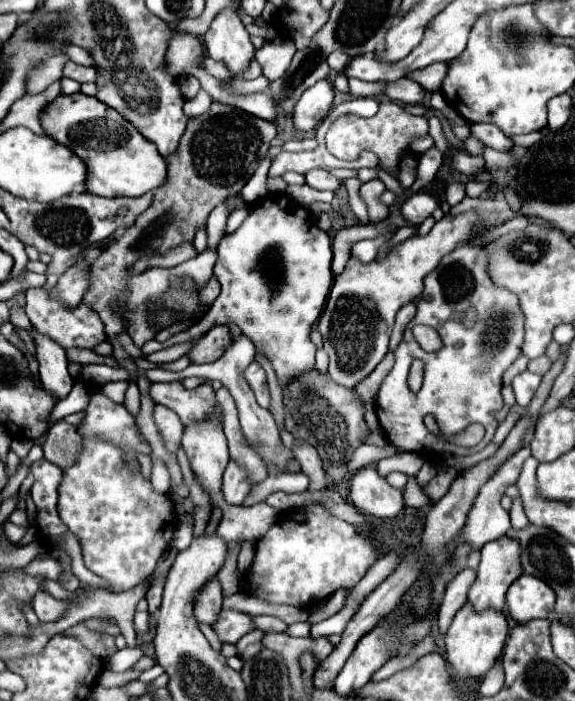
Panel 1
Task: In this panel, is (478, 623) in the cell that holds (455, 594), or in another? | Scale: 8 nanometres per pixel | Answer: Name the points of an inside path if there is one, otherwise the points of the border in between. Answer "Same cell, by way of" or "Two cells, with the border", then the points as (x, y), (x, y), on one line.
Two cells, with the border (442, 636), (448, 631), (458, 610), (468, 601)

